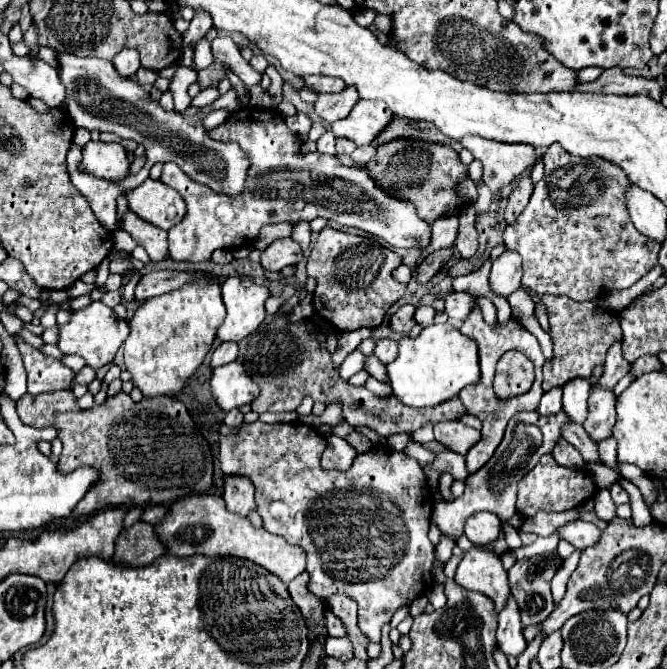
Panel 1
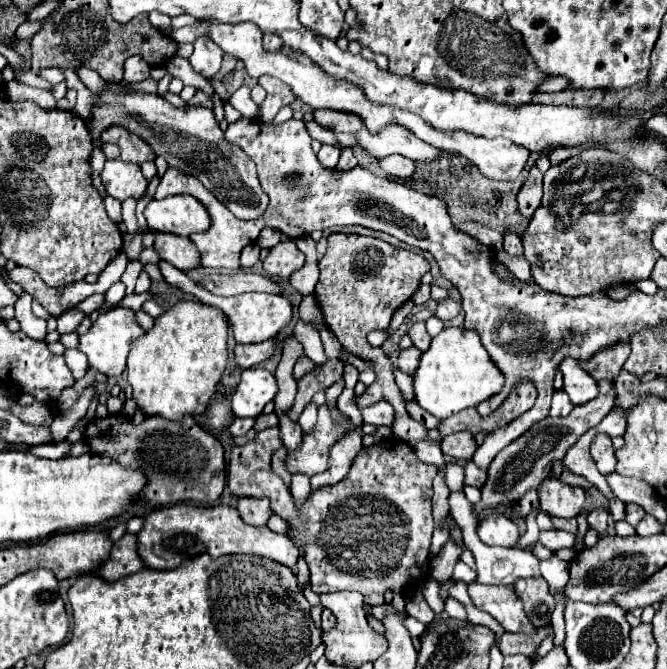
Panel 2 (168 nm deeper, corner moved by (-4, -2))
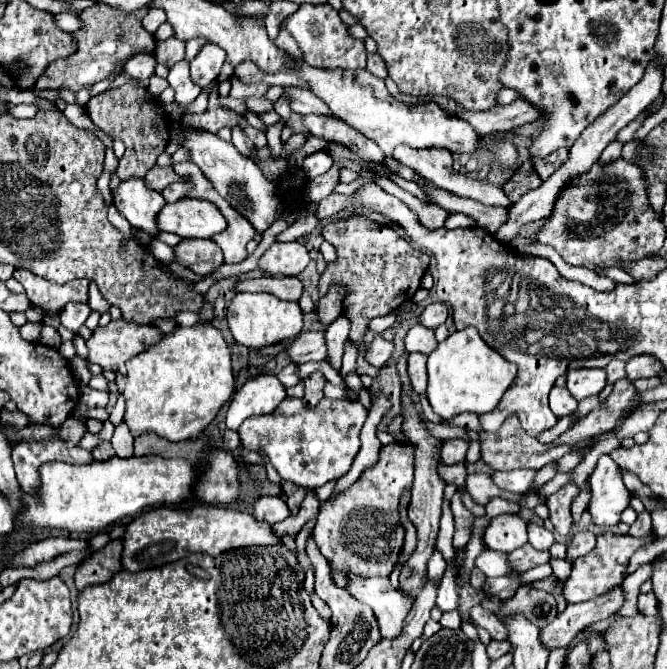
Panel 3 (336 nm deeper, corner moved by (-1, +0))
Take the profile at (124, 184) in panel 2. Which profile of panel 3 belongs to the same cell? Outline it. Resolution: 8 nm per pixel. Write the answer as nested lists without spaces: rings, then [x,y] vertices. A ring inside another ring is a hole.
[[[142,178],[122,180],[120,186],[114,190],[114,206],[118,208],[118,212],[134,228],[144,230],[150,236],[158,234],[156,214],[164,204],[166,202],[160,192],[150,190]]]

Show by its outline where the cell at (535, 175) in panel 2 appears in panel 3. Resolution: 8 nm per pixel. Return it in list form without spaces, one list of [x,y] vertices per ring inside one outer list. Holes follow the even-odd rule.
[[[528,160],[528,162],[524,162],[524,164],[516,170],[516,174],[504,184],[504,194],[506,194],[512,202],[518,202],[518,198],[520,198],[522,194],[526,194],[526,192],[532,190],[532,188],[538,188],[540,184],[542,184],[542,180],[540,180],[540,176],[536,174],[532,162]]]

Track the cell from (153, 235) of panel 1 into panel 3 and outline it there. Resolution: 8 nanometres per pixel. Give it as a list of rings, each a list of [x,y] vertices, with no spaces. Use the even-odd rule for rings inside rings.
[[[184,238],[174,246],[174,260],[200,276],[214,272],[224,262],[222,250],[214,242],[194,238]]]

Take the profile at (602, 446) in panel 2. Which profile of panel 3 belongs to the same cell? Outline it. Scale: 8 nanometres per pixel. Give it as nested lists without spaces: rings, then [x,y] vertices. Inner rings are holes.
[[[600,456],[596,468],[590,476],[590,492],[592,492],[592,498],[590,498],[588,510],[592,514],[594,524],[618,524],[620,522],[620,512],[628,506],[628,500],[630,500],[632,494],[622,484],[620,468],[610,456]]]

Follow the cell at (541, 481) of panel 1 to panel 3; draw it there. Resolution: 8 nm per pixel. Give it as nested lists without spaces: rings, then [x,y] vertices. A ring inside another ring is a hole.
[[[568,484],[560,492],[546,498],[546,506],[550,510],[550,520],[562,536],[566,536],[570,532],[570,526],[572,526],[570,506],[572,506],[572,502],[574,502],[574,498],[578,496],[579,492],[580,490],[574,484]]]

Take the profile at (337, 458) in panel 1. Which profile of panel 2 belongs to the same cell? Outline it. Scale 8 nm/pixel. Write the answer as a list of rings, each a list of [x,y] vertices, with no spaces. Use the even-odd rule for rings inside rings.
[[[359,426],[349,436],[345,436],[345,440],[341,440],[341,444],[337,444],[337,448],[333,448],[333,468],[329,468],[329,472],[323,472],[321,476],[313,476],[311,490],[319,490],[323,486],[337,484],[345,478],[345,474],[353,466],[355,456],[361,450],[361,438],[363,438],[363,430]]]

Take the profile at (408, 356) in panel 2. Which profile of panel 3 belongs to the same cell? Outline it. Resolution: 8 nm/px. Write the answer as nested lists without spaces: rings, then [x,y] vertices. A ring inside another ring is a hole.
[[[408,354],[408,374],[410,384],[416,394],[426,392],[426,354]]]

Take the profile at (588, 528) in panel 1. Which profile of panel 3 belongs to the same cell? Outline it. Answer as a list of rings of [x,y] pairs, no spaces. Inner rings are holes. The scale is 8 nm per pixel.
[[[528,524],[528,542],[536,548],[536,550],[548,550],[556,540],[554,540],[554,534],[540,526],[540,524]]]

